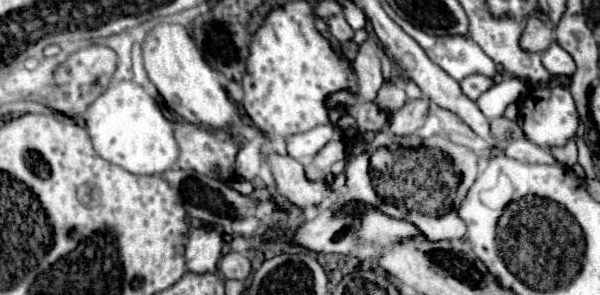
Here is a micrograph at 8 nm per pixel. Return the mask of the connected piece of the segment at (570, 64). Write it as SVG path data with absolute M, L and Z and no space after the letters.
M552 44L548 48L548 52L544 52L542 56L542 64L550 70L550 74L554 76L572 76L576 70L576 62L574 58L560 46L560 44Z

